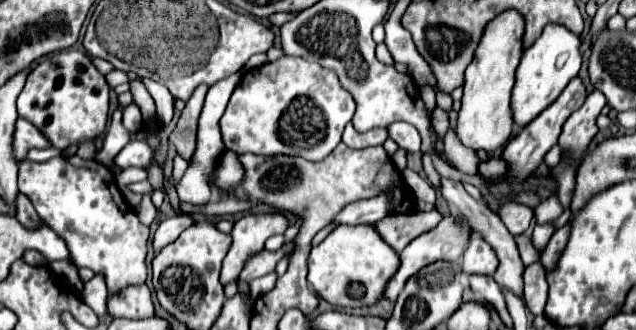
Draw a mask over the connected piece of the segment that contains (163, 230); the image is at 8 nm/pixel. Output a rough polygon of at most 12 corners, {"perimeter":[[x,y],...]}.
{"perimeter":[[190,216],[164,220],[152,240],[154,254],[174,242],[188,226]]}

